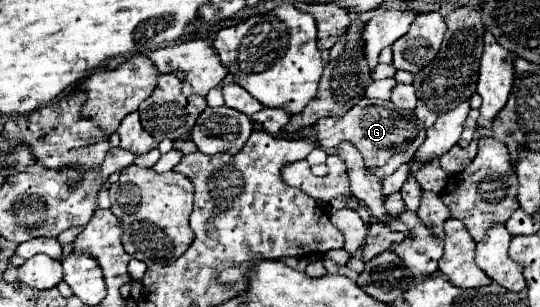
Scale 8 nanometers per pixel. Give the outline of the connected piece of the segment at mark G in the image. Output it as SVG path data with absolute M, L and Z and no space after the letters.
M384 101L384 103L372 103L366 107L352 107L346 115L342 117L326 117L316 123L318 131L318 141L326 151L336 149L340 143L350 141L364 157L364 165L368 171L372 171L380 181L394 173L402 163L412 161L416 149L424 143L426 139L426 127L424 123L418 121L414 111L404 111L398 109L394 103Z

